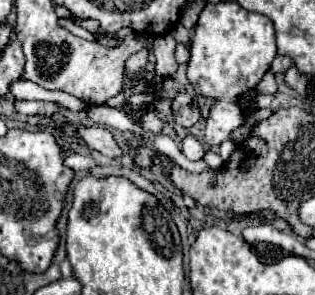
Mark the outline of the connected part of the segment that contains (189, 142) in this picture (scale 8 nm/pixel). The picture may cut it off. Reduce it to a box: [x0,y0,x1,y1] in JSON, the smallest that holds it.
[181,136,205,160]

